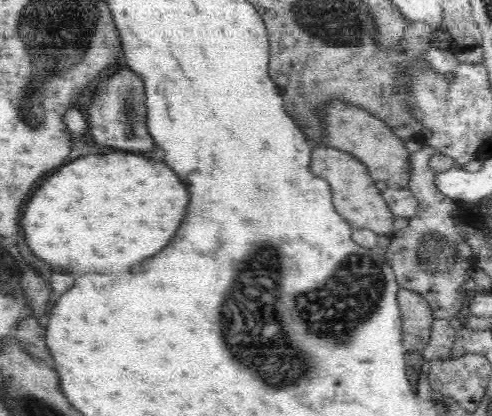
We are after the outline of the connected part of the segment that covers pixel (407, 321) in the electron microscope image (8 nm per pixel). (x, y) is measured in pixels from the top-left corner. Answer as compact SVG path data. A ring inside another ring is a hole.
M400 289L397 302L402 318L402 343L406 351L420 352L430 339L434 316L429 303L414 290Z

